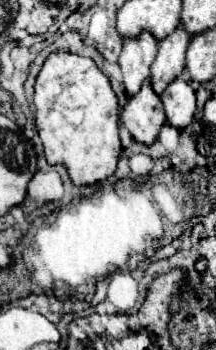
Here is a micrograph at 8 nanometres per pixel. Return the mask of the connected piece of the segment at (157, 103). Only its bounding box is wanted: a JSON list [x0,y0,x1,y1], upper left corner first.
[122,80,166,144]

